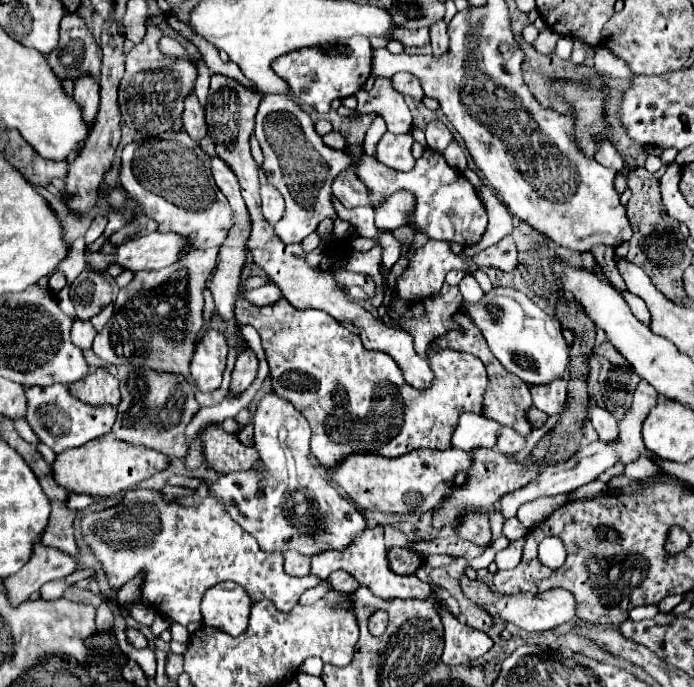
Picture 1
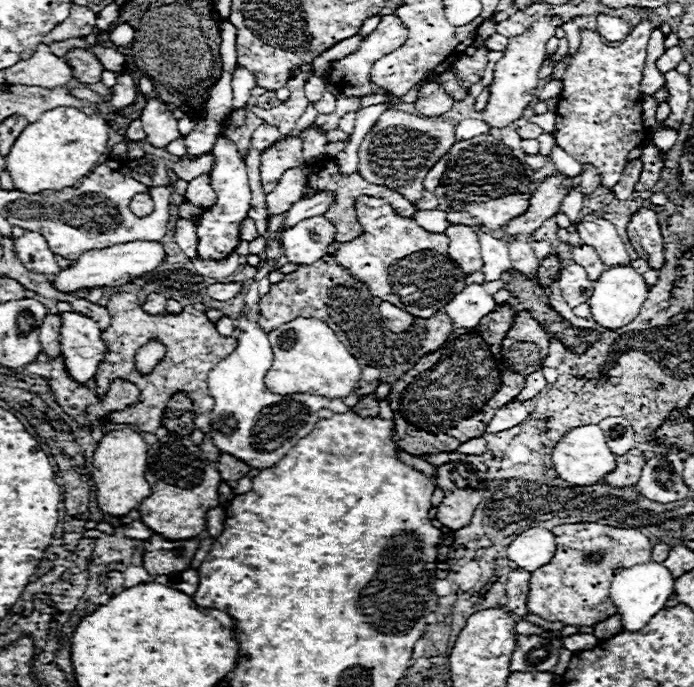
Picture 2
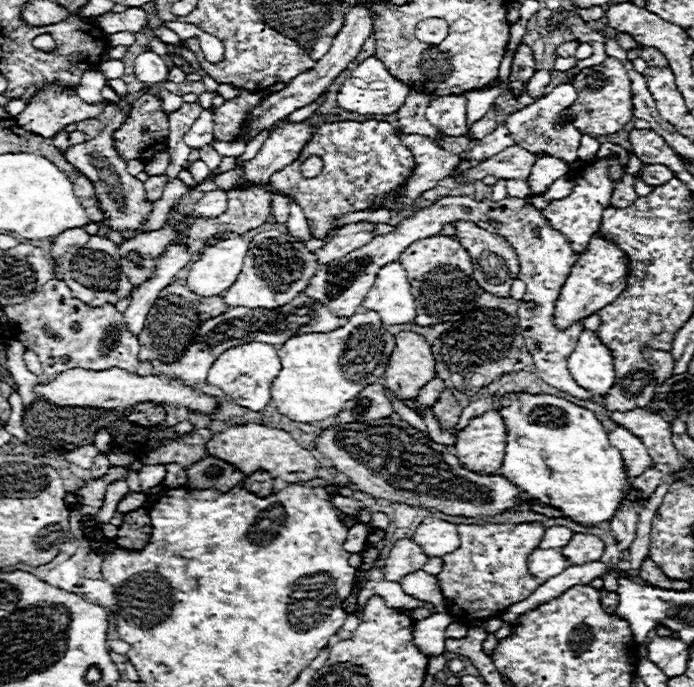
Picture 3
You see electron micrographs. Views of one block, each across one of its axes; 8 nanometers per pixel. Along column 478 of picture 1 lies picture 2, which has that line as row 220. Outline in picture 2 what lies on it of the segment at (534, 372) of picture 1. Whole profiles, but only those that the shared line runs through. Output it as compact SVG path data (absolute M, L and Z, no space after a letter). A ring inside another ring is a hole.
M312 216L282 232L282 248L288 262L314 264L326 254L328 246L336 242L334 234L336 226L330 220Z

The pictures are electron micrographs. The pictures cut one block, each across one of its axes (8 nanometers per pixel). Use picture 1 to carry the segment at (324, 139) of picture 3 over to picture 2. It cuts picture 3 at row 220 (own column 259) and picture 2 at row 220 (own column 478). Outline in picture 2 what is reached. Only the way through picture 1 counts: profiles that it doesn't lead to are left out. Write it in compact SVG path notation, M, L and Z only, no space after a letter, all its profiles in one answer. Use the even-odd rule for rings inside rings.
M362 196L356 202L356 215L364 234L350 242L340 242L336 246L336 262L364 282L372 296L378 296L394 306L408 310L412 316L430 318L434 312L448 304L452 294L458 294L466 284L466 274L448 258L448 238L444 234L432 234L416 224L412 218L400 218L392 206L382 198ZM430 250L430 280L426 278L426 262L422 260L422 274L388 274L396 260L408 258L414 252Z

